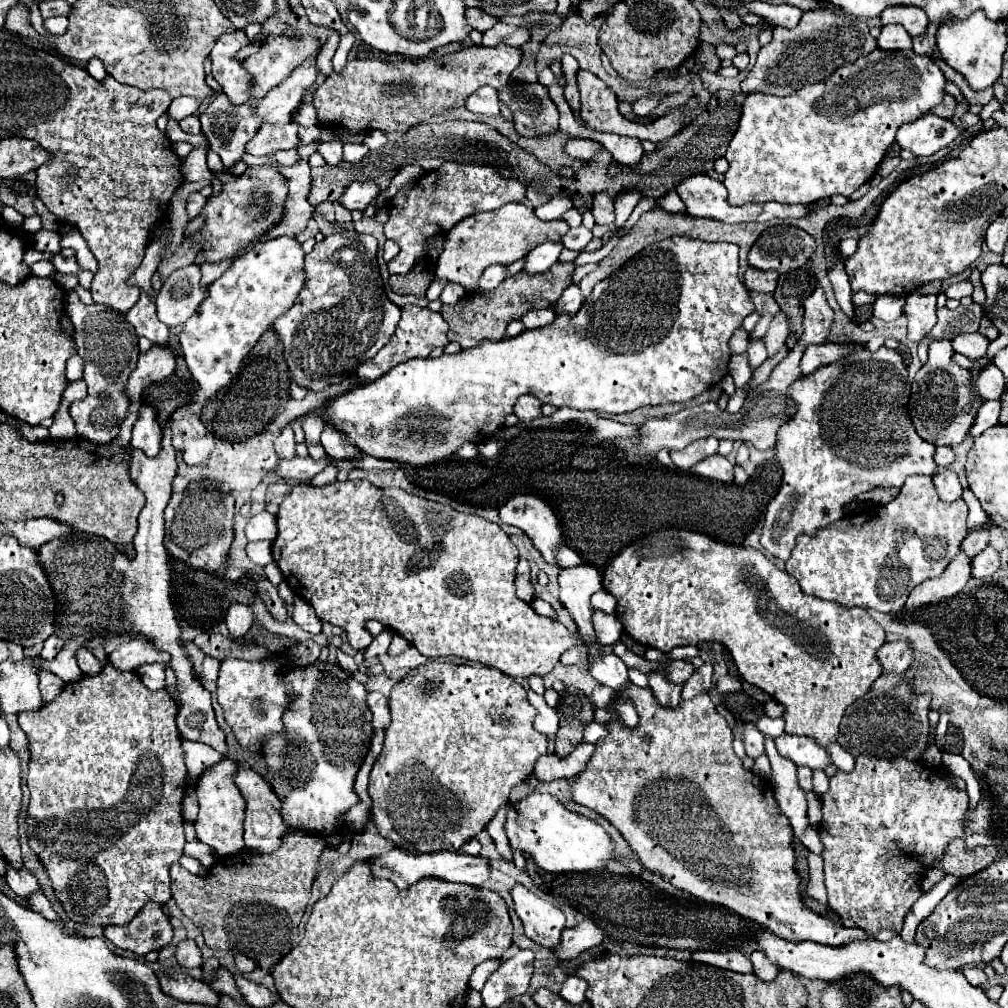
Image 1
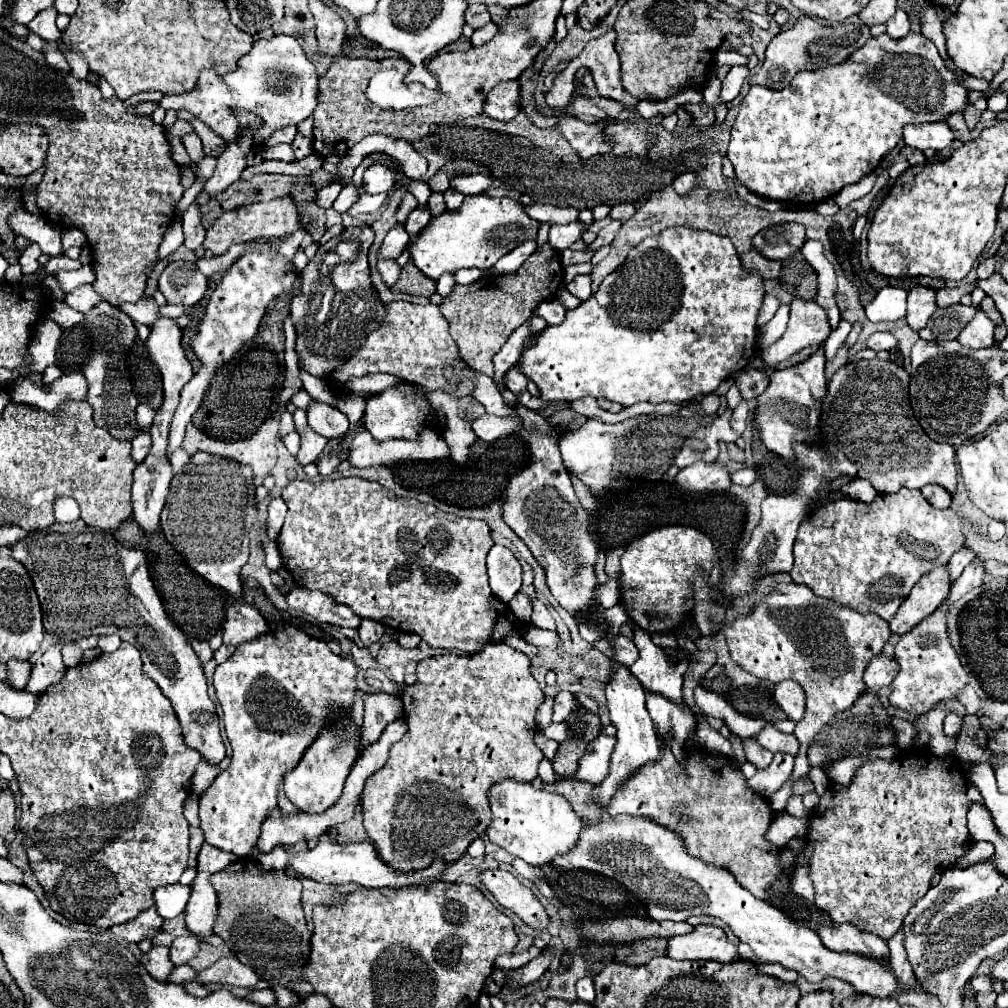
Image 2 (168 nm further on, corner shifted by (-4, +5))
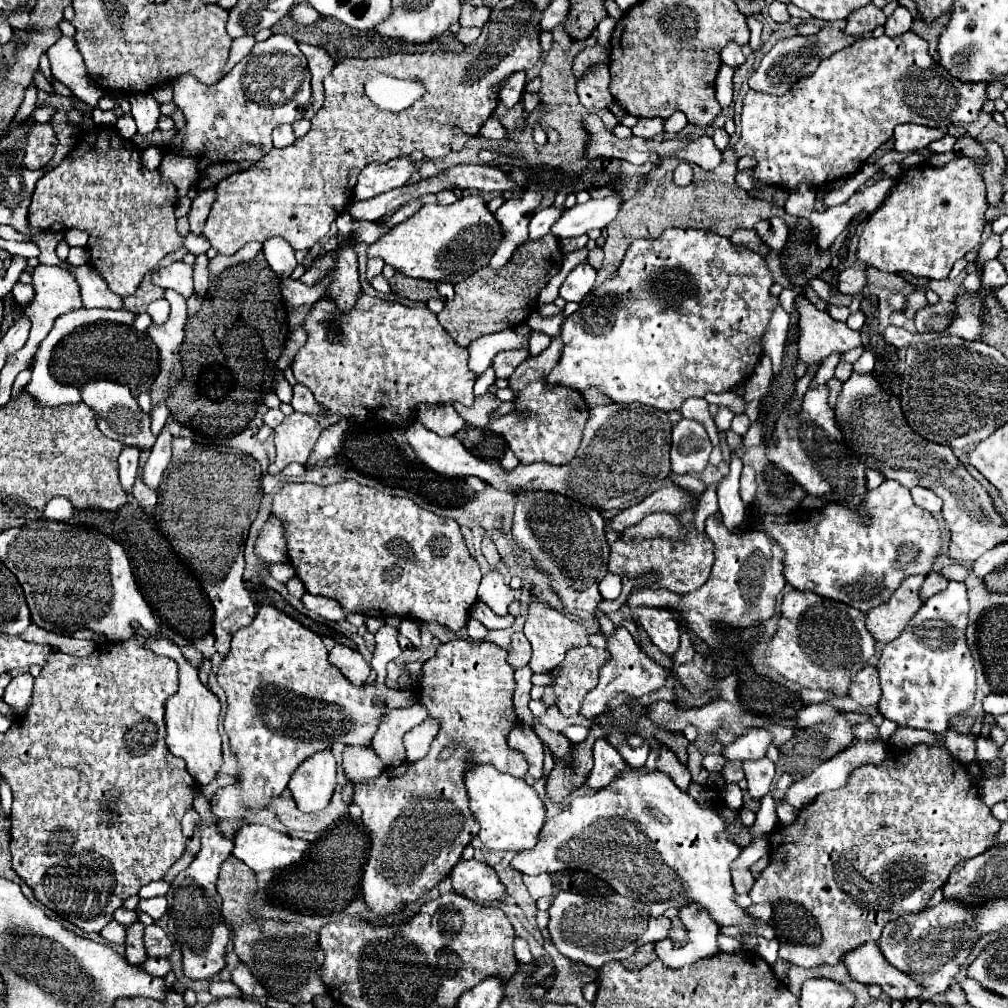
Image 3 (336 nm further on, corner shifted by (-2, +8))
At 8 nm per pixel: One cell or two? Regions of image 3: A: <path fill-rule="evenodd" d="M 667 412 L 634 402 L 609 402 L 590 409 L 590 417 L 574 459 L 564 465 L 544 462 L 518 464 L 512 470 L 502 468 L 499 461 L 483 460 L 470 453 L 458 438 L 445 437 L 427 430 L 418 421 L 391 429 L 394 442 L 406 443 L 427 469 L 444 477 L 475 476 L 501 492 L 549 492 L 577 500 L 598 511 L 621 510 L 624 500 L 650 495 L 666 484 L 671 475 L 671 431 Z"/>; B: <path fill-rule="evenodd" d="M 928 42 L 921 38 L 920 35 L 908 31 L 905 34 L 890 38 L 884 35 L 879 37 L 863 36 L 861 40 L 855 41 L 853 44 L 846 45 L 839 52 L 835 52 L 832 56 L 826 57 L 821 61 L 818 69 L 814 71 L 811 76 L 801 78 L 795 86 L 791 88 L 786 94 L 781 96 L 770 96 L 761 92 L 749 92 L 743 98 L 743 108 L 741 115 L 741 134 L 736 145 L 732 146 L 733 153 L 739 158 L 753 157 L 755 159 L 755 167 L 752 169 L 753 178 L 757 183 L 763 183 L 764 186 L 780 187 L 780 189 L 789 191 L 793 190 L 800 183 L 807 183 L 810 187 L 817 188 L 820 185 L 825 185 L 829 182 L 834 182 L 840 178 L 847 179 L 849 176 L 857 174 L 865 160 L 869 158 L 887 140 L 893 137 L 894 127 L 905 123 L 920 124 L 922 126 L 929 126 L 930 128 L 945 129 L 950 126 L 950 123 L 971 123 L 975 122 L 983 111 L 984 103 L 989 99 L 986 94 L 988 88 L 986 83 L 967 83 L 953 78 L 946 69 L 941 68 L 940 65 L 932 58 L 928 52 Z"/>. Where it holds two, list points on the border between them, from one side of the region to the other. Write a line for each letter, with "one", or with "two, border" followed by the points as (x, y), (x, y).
A: one
B: one

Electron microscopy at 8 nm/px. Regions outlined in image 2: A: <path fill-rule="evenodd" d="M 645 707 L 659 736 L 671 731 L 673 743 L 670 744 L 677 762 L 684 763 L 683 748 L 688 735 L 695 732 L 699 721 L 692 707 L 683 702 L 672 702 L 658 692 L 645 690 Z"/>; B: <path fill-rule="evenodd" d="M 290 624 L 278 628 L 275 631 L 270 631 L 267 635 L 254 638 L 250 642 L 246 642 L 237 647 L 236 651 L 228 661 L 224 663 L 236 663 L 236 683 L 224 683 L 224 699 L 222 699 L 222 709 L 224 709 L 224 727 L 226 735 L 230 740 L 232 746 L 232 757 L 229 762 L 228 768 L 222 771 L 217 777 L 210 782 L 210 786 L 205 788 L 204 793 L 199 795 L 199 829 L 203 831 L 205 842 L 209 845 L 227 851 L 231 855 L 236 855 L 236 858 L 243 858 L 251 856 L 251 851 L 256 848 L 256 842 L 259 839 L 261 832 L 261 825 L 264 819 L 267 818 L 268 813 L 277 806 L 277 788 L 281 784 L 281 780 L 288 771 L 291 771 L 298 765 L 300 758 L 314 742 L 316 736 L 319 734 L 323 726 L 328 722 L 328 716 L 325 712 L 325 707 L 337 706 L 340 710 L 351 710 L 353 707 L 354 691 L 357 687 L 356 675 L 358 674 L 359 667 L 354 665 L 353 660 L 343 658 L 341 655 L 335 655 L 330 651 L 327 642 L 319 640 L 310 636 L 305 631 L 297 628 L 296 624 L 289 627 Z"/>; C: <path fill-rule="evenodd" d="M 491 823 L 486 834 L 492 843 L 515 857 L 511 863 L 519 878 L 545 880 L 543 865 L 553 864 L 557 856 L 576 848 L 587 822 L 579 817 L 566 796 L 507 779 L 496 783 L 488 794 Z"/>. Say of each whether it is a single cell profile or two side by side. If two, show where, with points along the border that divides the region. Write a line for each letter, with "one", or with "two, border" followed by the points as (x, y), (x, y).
A: one
B: one
C: two, border (515, 858), (522, 858), (526, 862), (542, 868)

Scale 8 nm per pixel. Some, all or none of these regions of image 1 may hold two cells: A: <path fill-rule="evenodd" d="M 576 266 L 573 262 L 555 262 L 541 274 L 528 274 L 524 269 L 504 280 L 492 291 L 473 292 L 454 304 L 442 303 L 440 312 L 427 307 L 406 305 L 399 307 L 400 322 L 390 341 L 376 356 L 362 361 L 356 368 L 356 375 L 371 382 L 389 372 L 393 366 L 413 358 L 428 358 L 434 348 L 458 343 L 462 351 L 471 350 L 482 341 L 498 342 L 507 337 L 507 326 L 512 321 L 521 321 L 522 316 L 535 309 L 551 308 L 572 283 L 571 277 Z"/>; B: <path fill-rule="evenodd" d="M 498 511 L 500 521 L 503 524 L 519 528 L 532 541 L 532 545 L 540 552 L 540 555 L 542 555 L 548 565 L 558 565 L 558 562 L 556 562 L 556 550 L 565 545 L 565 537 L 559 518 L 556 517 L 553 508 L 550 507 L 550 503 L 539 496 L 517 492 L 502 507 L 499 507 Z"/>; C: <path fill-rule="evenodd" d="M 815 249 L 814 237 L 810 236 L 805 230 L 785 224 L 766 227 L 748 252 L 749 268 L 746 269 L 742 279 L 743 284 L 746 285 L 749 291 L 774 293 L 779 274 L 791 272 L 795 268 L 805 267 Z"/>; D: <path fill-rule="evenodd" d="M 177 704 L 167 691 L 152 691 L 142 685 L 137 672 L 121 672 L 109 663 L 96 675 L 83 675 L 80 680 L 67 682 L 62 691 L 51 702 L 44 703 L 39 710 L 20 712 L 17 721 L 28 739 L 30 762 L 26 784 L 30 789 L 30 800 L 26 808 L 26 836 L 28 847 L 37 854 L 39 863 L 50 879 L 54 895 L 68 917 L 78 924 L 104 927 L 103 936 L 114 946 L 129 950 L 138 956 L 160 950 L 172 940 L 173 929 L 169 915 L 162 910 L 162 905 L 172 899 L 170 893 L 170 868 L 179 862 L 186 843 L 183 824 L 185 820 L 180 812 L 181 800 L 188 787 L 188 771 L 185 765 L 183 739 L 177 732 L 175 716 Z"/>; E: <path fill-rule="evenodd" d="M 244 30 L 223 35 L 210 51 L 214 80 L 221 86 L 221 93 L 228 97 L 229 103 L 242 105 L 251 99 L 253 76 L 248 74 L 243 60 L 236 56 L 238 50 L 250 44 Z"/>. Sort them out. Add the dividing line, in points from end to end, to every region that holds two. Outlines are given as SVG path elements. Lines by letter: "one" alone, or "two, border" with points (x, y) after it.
A: two, border (440, 312), (448, 327), (446, 336), (450, 343)
B: one
C: two, border (749, 266), (764, 270), (773, 269), (779, 273)
D: two, border (161, 905), (156, 901), (148, 901), (128, 923), (104, 927)
E: one

